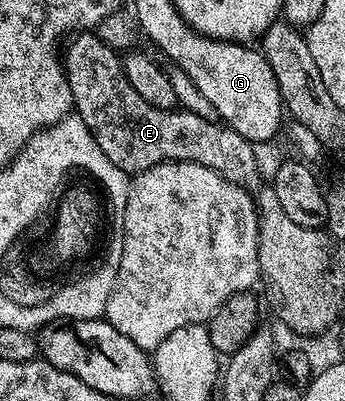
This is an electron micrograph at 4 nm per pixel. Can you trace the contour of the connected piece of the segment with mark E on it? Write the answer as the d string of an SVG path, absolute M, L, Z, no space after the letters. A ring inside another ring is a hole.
M81 30L71 37L68 49L63 49L62 63L64 73L68 79L68 85L72 91L72 103L75 115L80 117L90 130L90 134L102 146L102 154L106 154L115 166L129 174L145 172L150 166L166 164L170 160L182 162L198 162L210 170L214 170L222 178L226 178L231 184L239 184L241 188L255 189L260 176L256 173L256 152L251 140L242 138L234 129L229 128L222 122L207 120L193 112L183 110L158 110L145 102L134 91L134 86L126 82L126 74L122 67L121 57L102 38L92 30Z

